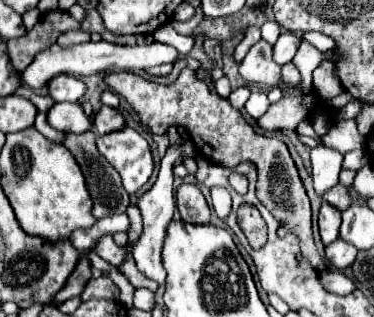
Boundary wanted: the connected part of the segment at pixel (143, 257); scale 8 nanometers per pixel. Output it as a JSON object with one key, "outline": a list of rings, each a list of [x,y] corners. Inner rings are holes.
{"outline":[[[187,138],[181,140],[181,144],[171,144],[167,148],[167,154],[161,158],[161,168],[159,168],[159,176],[157,176],[157,182],[151,186],[149,192],[145,192],[137,206],[141,210],[141,216],[143,216],[143,234],[141,238],[137,240],[135,248],[133,248],[133,258],[137,262],[137,268],[151,280],[157,280],[159,284],[165,282],[165,268],[161,264],[161,246],[163,246],[163,238],[165,238],[165,228],[169,224],[169,220],[173,218],[173,210],[175,210],[175,194],[173,194],[173,164],[181,156],[190,158],[196,157],[195,147],[192,142],[189,142]]]}

